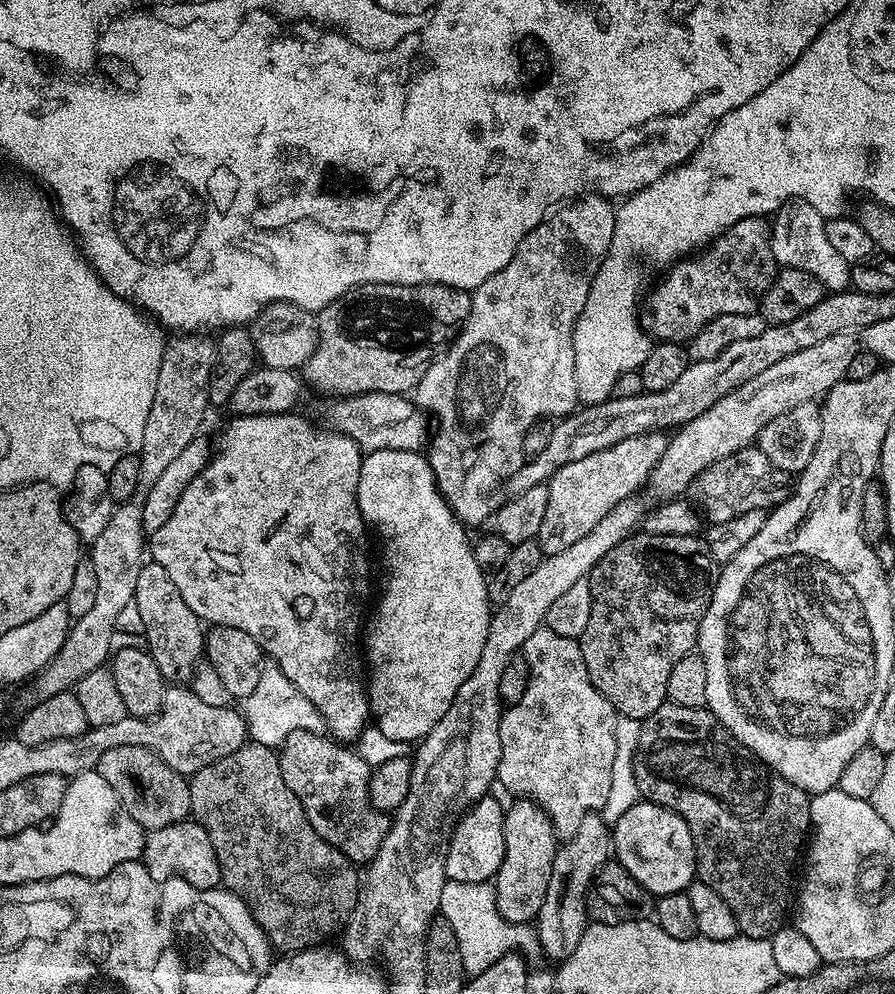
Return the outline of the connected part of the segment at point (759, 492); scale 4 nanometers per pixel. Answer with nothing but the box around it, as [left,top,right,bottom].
[690,446,785,525]

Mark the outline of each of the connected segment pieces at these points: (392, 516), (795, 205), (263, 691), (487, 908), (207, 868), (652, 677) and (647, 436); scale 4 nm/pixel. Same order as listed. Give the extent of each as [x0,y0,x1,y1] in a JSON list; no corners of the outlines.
[[358,450,492,742],[772,200,852,292],[246,662,326,750],[439,880,541,977],[142,818,220,889],[578,530,716,722],[538,431,665,556]]

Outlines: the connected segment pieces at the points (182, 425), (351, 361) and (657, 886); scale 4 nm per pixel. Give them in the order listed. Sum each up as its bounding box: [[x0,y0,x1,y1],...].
[[140,334,216,490],[302,284,472,398],[610,803,697,897]]

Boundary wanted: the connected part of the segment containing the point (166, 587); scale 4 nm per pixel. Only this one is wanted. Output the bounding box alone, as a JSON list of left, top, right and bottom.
[134,562,205,681]

